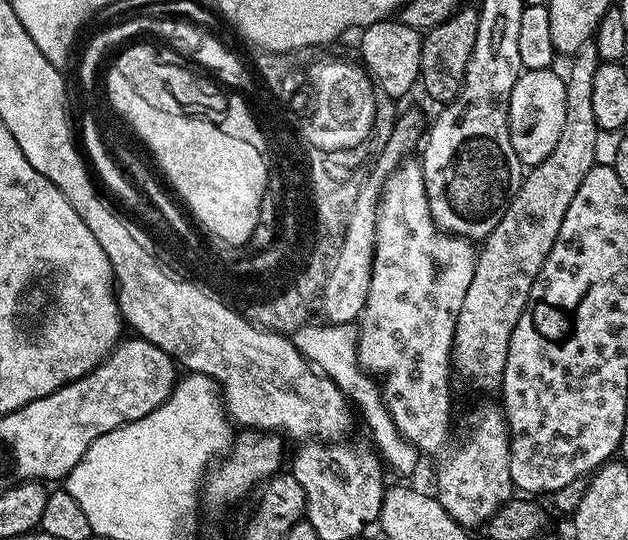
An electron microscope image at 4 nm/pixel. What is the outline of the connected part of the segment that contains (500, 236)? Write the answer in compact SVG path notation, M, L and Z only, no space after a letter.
M592 43L583 45L579 51L571 54L569 61L572 62L568 65L568 73L565 72L563 74L564 86L566 87L566 119L562 123L562 131L558 135L558 143L554 143L554 151L550 151L550 155L546 155L546 159L542 159L542 163L531 166L531 168L523 174L520 190L518 190L512 202L506 207L505 214L502 215L498 227L494 227L494 231L490 231L490 235L485 237L479 246L476 254L474 275L470 279L470 288L466 291L466 299L462 299L462 311L458 311L456 334L454 335L454 343L452 344L452 368L455 376L459 378L459 380L461 377L470 388L481 389L484 393L492 393L495 389L497 392L497 390L503 386L504 372L506 371L506 355L510 351L510 339L514 335L514 327L518 327L518 319L522 319L522 311L530 299L530 291L542 271L542 263L546 263L546 255L550 255L550 251L558 239L558 231L562 227L562 219L566 219L566 211L570 207L570 202L574 200L574 194L577 193L578 187L582 187L582 179L586 179L586 175L590 175L590 171L596 166L594 147L597 146L597 136L601 130L598 127L598 119L594 119L594 71L598 71L598 67L602 62L595 44Z

